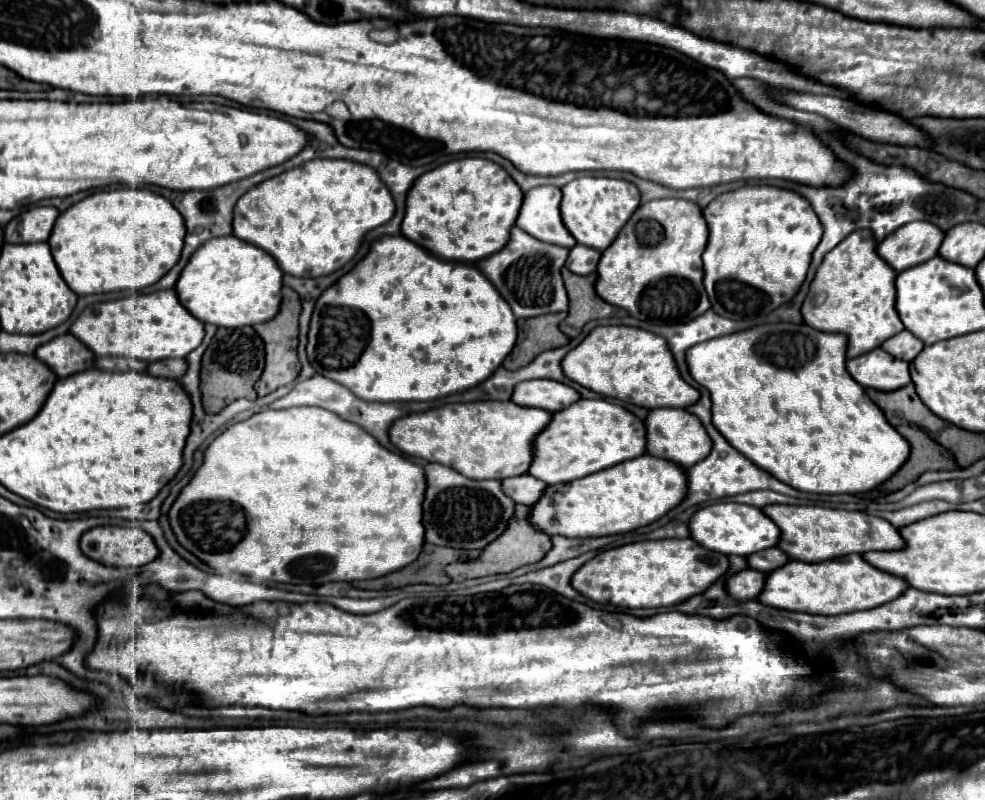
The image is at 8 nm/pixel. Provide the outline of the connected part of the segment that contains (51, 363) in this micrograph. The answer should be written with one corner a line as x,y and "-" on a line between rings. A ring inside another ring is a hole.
62,334
42,344
34,356
44,362
58,378
66,378
74,372
82,372
94,366
94,352
72,334

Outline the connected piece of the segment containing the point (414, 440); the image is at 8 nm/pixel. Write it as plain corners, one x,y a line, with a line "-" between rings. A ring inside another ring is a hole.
508,400
448,404
398,418
390,426
390,442
408,456
446,464
468,478
502,480
528,472
532,462
532,440
550,418
552,414
546,410
524,408

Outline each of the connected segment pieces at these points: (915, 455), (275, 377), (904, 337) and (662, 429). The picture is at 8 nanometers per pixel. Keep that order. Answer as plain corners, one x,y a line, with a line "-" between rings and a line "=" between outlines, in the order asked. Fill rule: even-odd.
912,424
898,426
896,430
908,442
912,442
912,452
910,452
906,464
902,464
902,468
888,482
884,482
880,486
882,490
886,490
886,492
900,490
906,484
914,482
922,472
928,472
928,470
952,470
952,468
956,468
952,452
946,450
944,446
940,446
938,442
934,442
924,430
920,430
=
284,288
282,290
280,312
272,320
254,326
254,330
264,340
264,348
266,348
266,366
264,366
264,372
262,372
260,380
256,382
258,396
266,396
266,394
274,392
276,388
286,386
286,384
290,384
290,382
296,380
296,376
300,372
300,362
298,362
298,356
296,356
296,346
298,346
298,316
300,316
300,298
298,298
298,294
294,290
=
902,330
900,334
888,338
888,340
882,344
882,348
884,348
886,352
890,352
892,356
896,356
898,360
912,362
912,360
922,352
924,344
922,344
914,334
910,334
908,330
=
656,408
646,416
646,454
670,460
682,468
694,466
710,454
712,440
708,438
702,422
682,408

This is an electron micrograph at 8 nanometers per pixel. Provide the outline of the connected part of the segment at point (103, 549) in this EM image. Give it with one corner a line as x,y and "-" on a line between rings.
98,526
82,534
82,552
106,566
144,566
158,556
154,540
140,528

